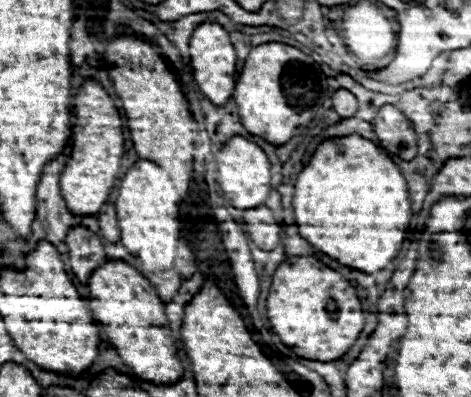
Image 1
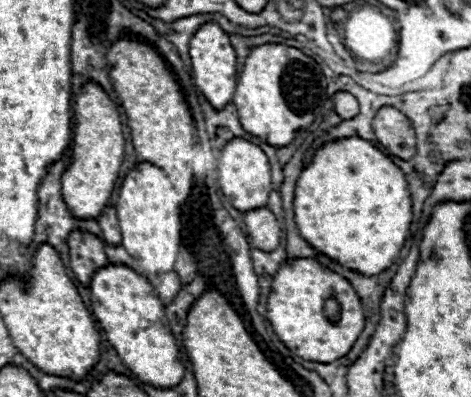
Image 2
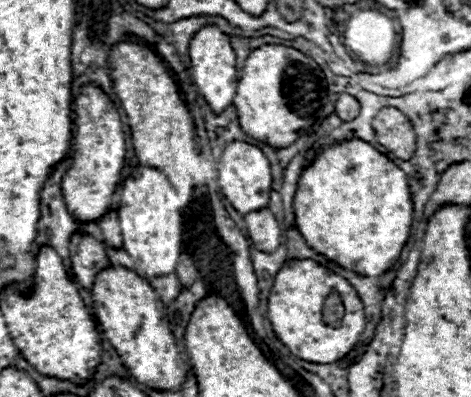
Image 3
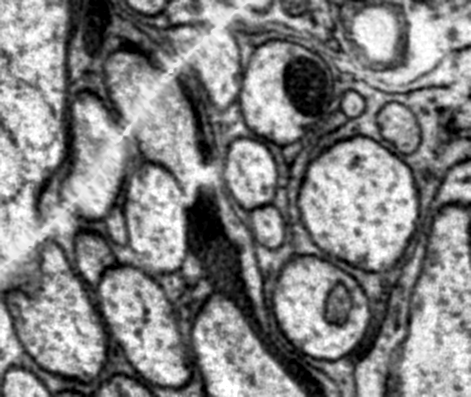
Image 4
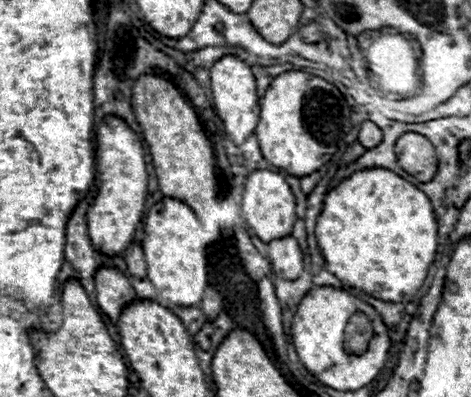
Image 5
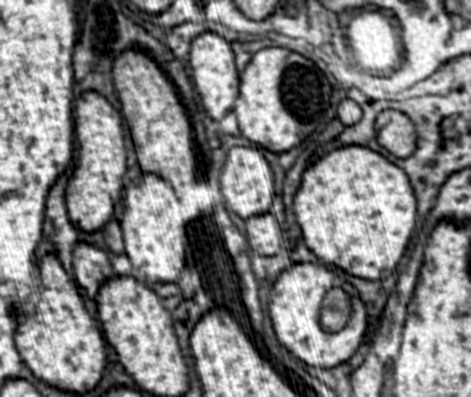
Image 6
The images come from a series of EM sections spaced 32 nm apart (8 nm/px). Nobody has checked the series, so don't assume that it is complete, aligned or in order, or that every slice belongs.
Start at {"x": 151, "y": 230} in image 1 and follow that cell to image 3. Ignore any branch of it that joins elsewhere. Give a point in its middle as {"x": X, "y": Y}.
{"x": 149, "y": 209}

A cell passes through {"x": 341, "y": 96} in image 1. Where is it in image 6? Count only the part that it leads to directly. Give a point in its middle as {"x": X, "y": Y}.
{"x": 349, "y": 113}

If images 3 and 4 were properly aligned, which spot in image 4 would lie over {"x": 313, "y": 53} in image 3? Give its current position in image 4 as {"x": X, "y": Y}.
{"x": 318, "y": 48}

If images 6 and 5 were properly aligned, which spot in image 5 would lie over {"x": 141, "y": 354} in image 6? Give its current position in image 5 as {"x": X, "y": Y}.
{"x": 165, "y": 380}

